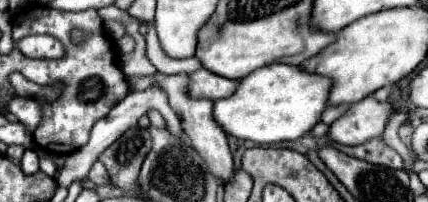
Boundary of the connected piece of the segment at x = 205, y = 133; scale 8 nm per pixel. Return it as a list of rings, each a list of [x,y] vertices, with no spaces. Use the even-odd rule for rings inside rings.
[[[157,72],[153,76],[145,76],[145,78],[139,78],[139,80],[129,80],[129,82],[133,82],[135,90],[147,88],[149,84],[159,84],[161,88],[165,88],[165,92],[169,96],[169,104],[171,104],[171,108],[175,110],[175,114],[181,120],[183,132],[191,138],[193,148],[205,158],[205,162],[209,164],[209,170],[213,172],[213,176],[217,176],[223,182],[229,182],[233,178],[233,174],[235,174],[233,156],[231,156],[231,150],[229,150],[229,144],[227,144],[227,134],[223,132],[223,128],[213,118],[213,100],[197,100],[197,98],[191,98],[187,94],[189,74],[173,74],[173,76],[167,76],[167,74],[159,74]]]

